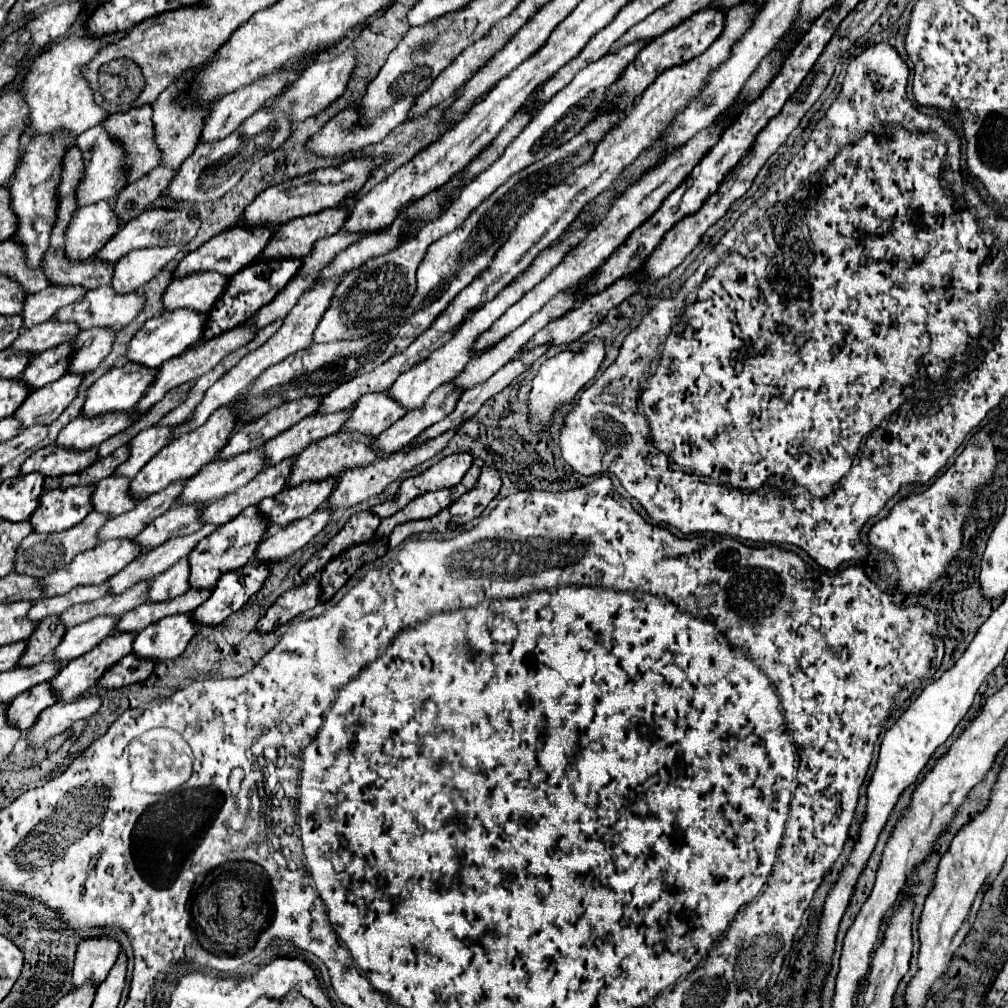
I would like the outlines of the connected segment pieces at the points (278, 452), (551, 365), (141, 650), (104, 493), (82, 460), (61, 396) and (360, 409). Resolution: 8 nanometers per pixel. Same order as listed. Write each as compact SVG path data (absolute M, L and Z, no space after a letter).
M351 410L333 412L333 414L313 412L305 420L299 420L297 424L287 428L287 432L279 434L273 440L267 440L267 444L265 444L267 466L273 466L285 458L297 456L311 442L321 440L321 436L329 436L329 434L339 432L339 428L343 426L343 420L347 418L347 412L351 412Z
M593 338L583 350L565 350L541 364L539 374L533 378L533 390L529 396L529 408L531 408L529 422L533 432L541 432L549 426L551 414L561 404L561 400L575 398L575 394L597 374L603 358L605 358L605 342L601 338Z
M191 614L167 616L139 632L133 652L141 658L169 660L183 654L191 638L197 634L197 624Z
M111 474L103 478L97 484L97 490L93 492L93 506L99 512L111 512L111 516L119 516L127 510L131 510L137 500L129 494L131 478Z
M49 444L25 460L25 464L21 466L21 474L29 472L41 472L45 476L75 474L85 470L95 460L97 460L97 448L91 448L91 452L67 452L67 448Z
M67 372L59 380L47 384L43 388L37 388L19 406L19 410L15 412L15 418L19 418L23 428L33 426L33 424L51 424L75 400L77 388L85 376L87 374Z
M369 392L367 396L359 398L355 410L351 412L351 418L341 430L379 436L379 432L385 432L403 414L407 412L403 412L403 408L399 408L399 404L395 404L387 392Z

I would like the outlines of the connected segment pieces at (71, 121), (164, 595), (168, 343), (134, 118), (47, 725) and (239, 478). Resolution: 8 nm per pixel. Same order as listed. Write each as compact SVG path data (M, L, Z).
M89 36L61 38L33 60L31 70L25 76L25 84L21 86L21 90L27 96L27 104L31 108L29 130L33 136L43 132L53 132L55 128L63 128L79 136L109 116L109 112L93 100L93 90L81 74L81 68L95 58L101 46L103 46L101 38L89 38Z
M183 558L153 580L149 590L149 600L151 602L171 600L185 594L187 590L189 590L189 568L187 568L187 558Z
M175 310L175 312L161 312L159 316L147 320L143 328L135 334L135 340L129 344L129 362L143 364L147 368L159 368L169 358L183 354L189 346L199 342L205 332L209 312L191 312L191 310Z
M151 104L141 108L129 108L127 112L119 112L109 116L105 128L111 136L117 136L127 146L129 156L129 182L139 180L155 166L159 166L159 148L155 144L155 128L151 120Z
M97 694L73 700L73 702L57 702L51 708L43 710L39 720L29 730L29 746L39 748L47 738L65 732L75 720L85 720L93 716L101 706L101 698Z
M263 446L255 448L253 452L233 456L231 460L219 460L219 456L215 456L191 480L187 480L181 494L181 502L211 504L213 500L219 500L221 496L231 494L243 484L247 484L261 470L263 470Z

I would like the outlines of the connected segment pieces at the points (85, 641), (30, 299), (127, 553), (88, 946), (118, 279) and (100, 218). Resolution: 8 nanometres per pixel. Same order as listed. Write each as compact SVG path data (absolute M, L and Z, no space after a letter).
M97 616L93 620L77 624L75 628L69 628L67 634L63 636L61 644L57 646L53 660L67 664L73 658L83 656L85 652L93 650L103 638L113 634L117 622L119 622L119 618L115 618L115 616Z
M51 286L43 292L29 294L23 306L23 328L37 326L41 322L47 322L55 316L55 312L67 304L73 304L75 300L83 298L87 294L81 286Z
M105 540L99 546L95 546L95 548L87 550L87 552L81 552L79 556L75 556L75 560L71 564L67 564L67 568L61 568L59 572L53 572L53 574L45 576L41 580L41 584L45 586L45 598L65 594L71 588L81 586L81 584L103 584L115 572L123 570L139 554L141 554L141 548L135 548L135 542L133 540Z
M109 936L83 940L77 948L77 958L73 966L73 986L85 982L101 984L107 978L109 970L113 968L119 950L121 950L119 942Z
M173 244L167 248L143 248L139 252L131 252L131 256L123 256L123 260L115 264L115 276L111 282L113 290L119 294L137 292L165 264L171 262L181 248L181 244Z
M101 200L91 206L79 208L65 234L67 256L71 260L93 258L111 236L121 228L121 220L115 214L111 202Z

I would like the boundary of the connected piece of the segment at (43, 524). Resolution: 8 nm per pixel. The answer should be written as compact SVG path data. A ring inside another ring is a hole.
M95 484L91 486L73 486L73 488L55 488L51 492L45 492L41 498L41 506L33 512L29 522L33 524L35 532L59 532L73 528L79 524L93 508L91 508L91 492L95 490Z

